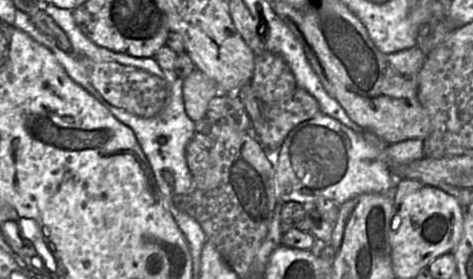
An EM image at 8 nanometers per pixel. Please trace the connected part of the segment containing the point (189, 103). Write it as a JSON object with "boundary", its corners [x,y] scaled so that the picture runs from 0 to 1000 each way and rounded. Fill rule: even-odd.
{"boundary":[[[412,247],[389,283],[387,355],[393,409],[410,437],[436,419],[440,373],[463,337],[455,294],[429,258]]]}

